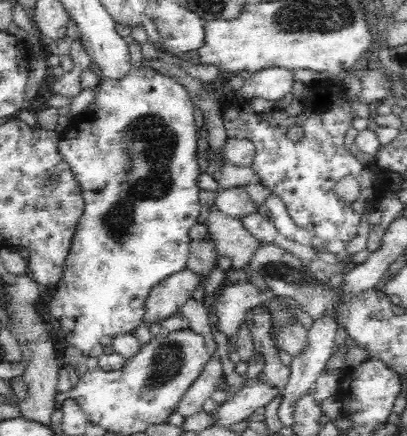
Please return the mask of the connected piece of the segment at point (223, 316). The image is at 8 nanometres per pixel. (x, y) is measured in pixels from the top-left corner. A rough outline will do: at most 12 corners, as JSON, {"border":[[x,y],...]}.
{"border":[[249,281],[227,286],[216,302],[218,330],[235,335],[247,309],[264,304]]}

